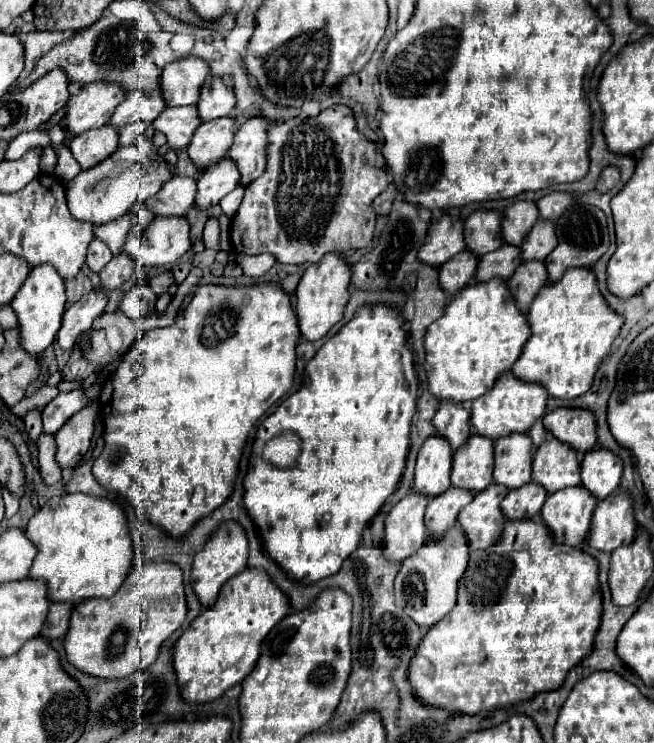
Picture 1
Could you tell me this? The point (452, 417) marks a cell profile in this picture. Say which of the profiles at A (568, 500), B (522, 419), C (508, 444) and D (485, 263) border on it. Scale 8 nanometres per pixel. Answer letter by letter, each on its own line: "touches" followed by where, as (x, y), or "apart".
A: apart
B: touches (468, 418)
C: apart
D: apart

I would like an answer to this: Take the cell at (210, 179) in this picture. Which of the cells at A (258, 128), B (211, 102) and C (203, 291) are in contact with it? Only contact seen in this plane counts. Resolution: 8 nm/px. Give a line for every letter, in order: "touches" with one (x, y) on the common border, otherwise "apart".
A: touches (236, 167)
B: apart
C: apart

